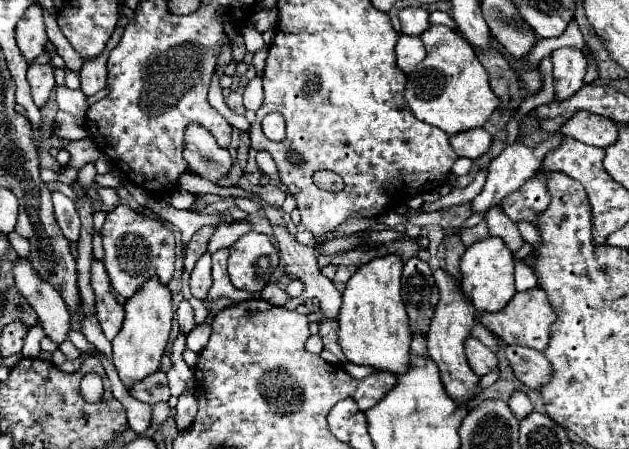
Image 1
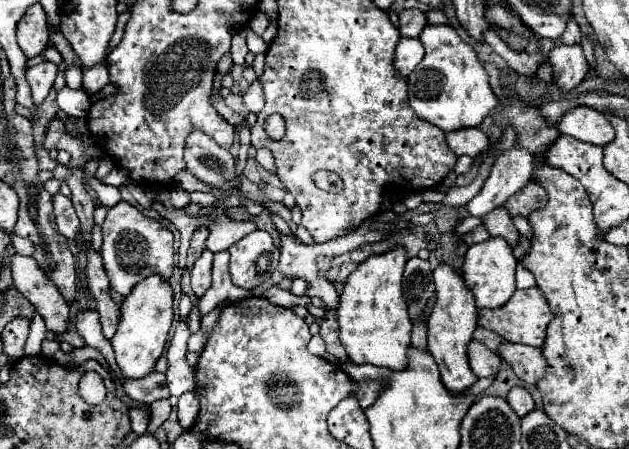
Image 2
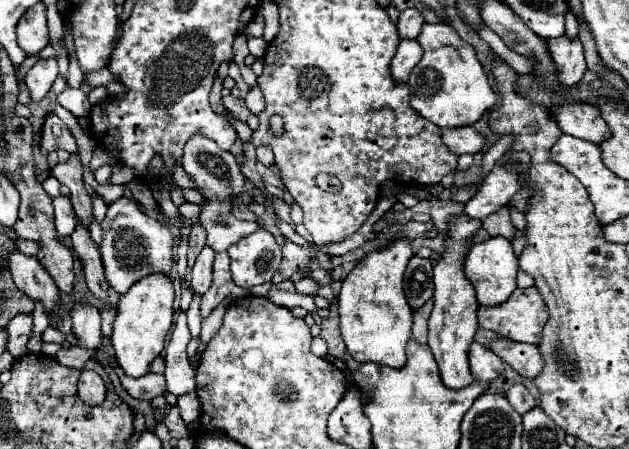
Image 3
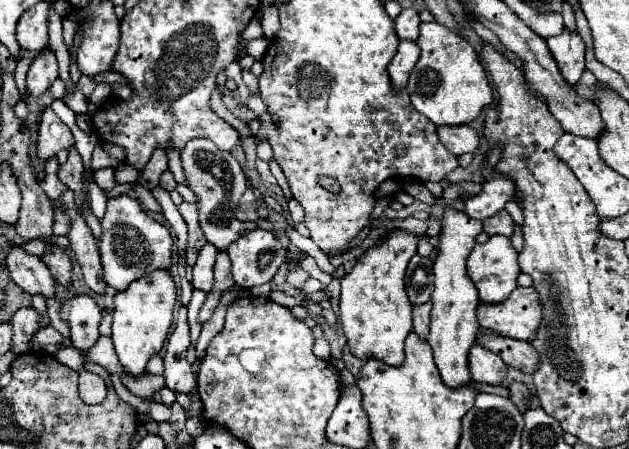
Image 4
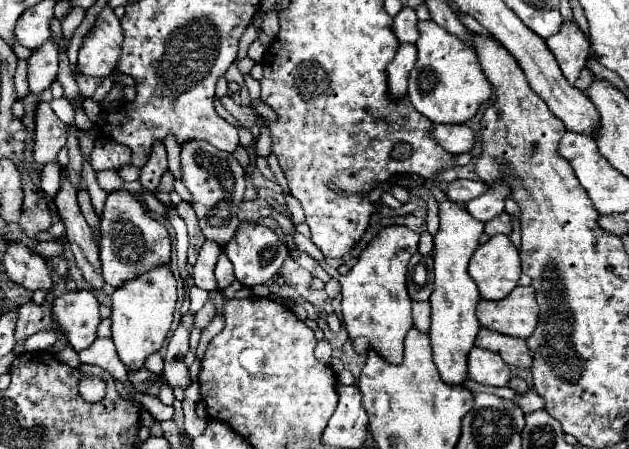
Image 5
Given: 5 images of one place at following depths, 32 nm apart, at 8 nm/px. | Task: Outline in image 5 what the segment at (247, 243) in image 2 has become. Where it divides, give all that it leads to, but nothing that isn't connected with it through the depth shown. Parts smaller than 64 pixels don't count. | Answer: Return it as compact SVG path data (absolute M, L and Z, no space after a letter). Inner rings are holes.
M242 220L234 238L224 246L224 252L230 258L230 262L234 264L236 278L244 286L252 288L252 286L268 282L274 274L278 274L284 258L288 256L288 246L280 240L280 236L272 228L268 228L264 224L256 224L252 220Z

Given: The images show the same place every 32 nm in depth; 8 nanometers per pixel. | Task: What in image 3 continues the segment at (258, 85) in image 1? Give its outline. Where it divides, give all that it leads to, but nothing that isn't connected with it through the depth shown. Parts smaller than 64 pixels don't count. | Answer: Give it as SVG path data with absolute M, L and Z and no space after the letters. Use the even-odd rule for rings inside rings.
M258 86L248 92L248 96L246 96L244 102L246 102L246 106L248 106L248 110L250 110L252 114L264 112L264 98L262 98L262 92L260 92Z

